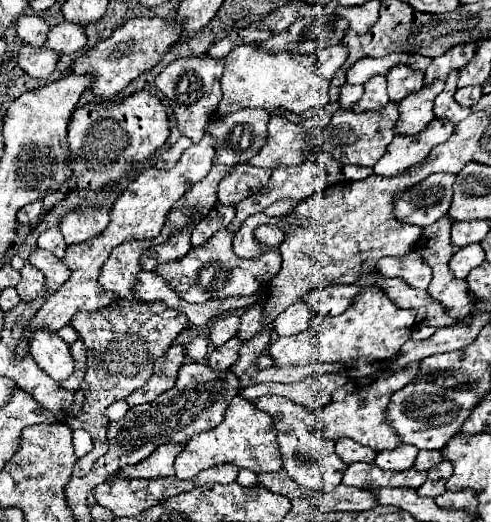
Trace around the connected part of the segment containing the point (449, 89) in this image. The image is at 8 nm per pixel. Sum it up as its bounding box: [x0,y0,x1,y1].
[435,71,471,123]

